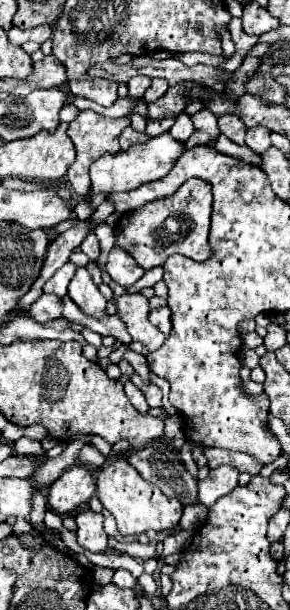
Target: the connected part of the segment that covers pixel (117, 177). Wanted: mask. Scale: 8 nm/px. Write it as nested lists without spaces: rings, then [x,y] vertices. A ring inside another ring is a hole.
[[[162,133],[160,137],[148,139],[142,145],[132,147],[130,151],[120,151],[118,155],[104,155],[90,167],[90,179],[92,179],[92,193],[114,193],[114,191],[132,191],[144,183],[162,179],[170,173],[178,157],[184,153],[184,143],[170,137],[170,133]]]

